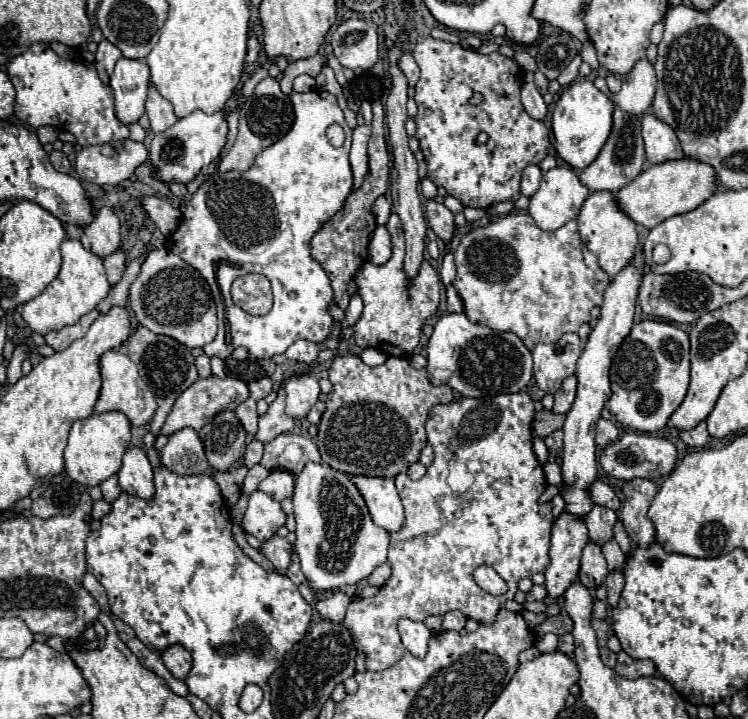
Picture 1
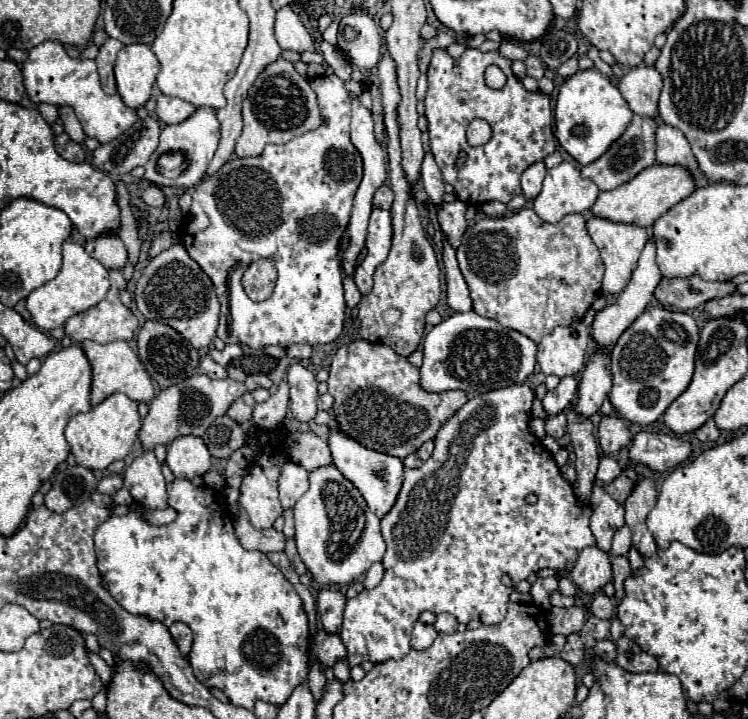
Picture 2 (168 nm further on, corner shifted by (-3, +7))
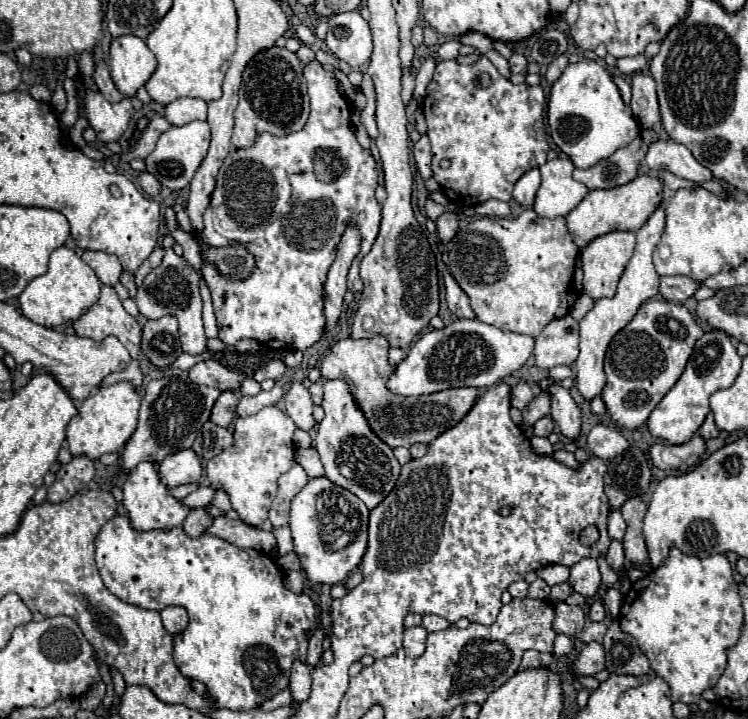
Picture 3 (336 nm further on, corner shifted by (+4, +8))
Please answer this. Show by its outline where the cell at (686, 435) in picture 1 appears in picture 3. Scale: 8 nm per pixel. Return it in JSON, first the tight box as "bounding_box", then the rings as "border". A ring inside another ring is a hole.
{"bounding_box":[698,414,718,440],"border":[[[712,414],[706,416],[704,424],[702,424],[700,430],[698,430],[698,436],[702,436],[704,440],[710,440],[710,438],[716,438],[716,436],[718,436],[718,428],[716,428],[716,424],[714,424],[714,420],[712,420]]]}

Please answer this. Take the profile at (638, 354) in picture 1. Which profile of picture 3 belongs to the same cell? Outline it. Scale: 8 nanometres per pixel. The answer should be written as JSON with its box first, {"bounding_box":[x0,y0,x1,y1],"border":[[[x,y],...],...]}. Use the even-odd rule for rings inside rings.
{"bounding_box":[602,300,704,430],"border":[[[648,300],[640,306],[630,324],[612,338],[604,360],[608,382],[602,390],[602,400],[618,426],[634,430],[648,420],[656,404],[682,376],[694,344],[702,334],[704,330],[682,304]]]}

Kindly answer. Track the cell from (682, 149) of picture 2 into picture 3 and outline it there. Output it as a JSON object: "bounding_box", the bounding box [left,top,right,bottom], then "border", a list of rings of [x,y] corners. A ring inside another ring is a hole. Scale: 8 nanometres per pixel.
{"bounding_box":[644,140,712,182],"border":[[[658,140],[656,144],[652,144],[648,148],[644,162],[652,172],[668,170],[674,176],[686,178],[692,182],[704,182],[704,180],[712,178],[710,170],[706,170],[702,164],[698,164],[696,158],[692,156],[692,152],[686,146],[676,144],[674,140]]]}

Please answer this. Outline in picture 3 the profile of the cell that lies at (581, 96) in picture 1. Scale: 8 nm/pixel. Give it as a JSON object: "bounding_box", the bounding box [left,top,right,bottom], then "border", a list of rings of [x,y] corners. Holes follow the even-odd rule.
{"bounding_box":[547,60,640,168],"border":[[[594,60],[568,64],[552,84],[547,102],[547,121],[554,144],[574,162],[576,168],[590,168],[618,148],[630,144],[640,132],[630,106],[624,104],[612,76]]]}

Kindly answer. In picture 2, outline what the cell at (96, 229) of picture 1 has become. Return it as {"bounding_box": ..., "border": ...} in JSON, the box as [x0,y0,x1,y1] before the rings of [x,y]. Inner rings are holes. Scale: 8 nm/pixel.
{"bounding_box":[85,235,127,269],"border":[[[101,235],[91,239],[85,243],[85,251],[105,269],[123,269],[127,263],[127,249],[117,235]]]}

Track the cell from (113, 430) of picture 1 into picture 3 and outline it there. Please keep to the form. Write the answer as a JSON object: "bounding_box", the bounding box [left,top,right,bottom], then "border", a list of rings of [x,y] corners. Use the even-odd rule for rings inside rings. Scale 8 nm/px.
{"bounding_box":[66,382,142,460],"border":[[[118,382],[114,386],[102,386],[92,392],[78,414],[66,426],[66,442],[72,456],[86,456],[90,460],[98,460],[102,454],[120,452],[124,444],[130,440],[136,428],[138,408],[142,396],[134,392],[130,382]]]}

